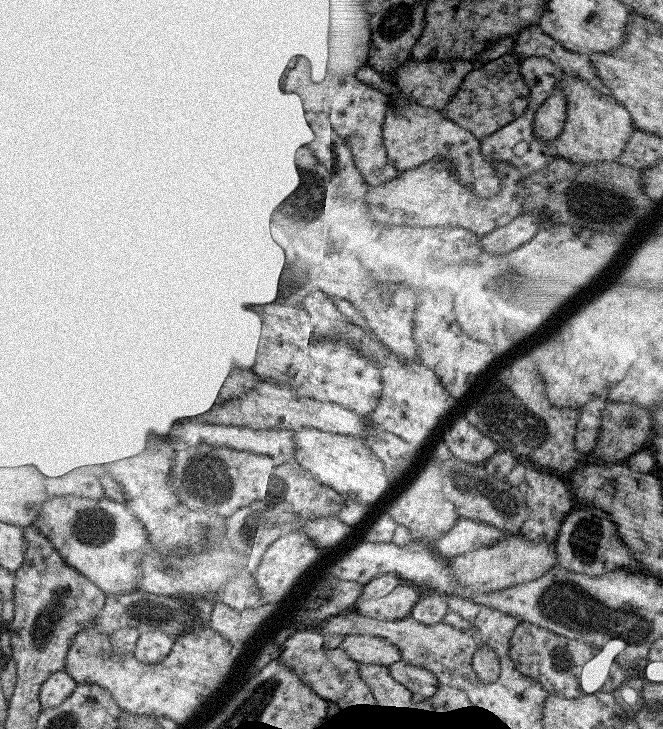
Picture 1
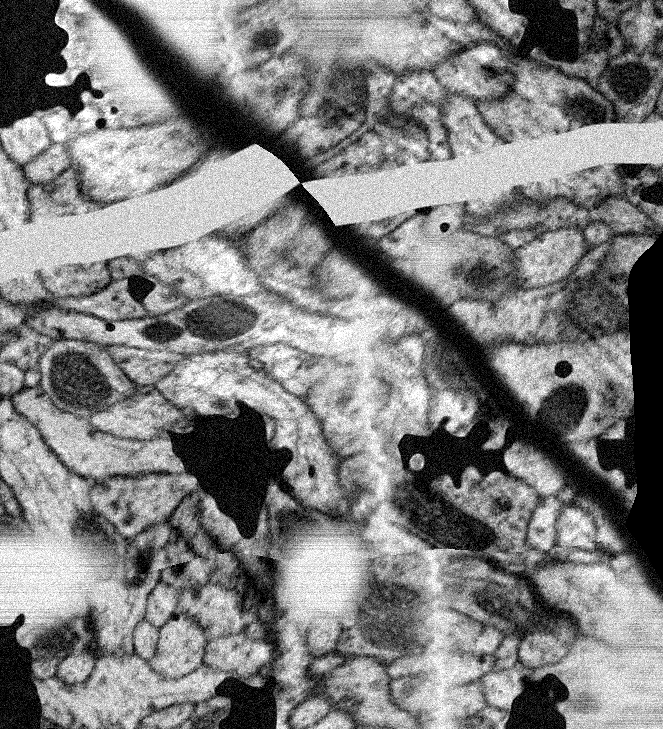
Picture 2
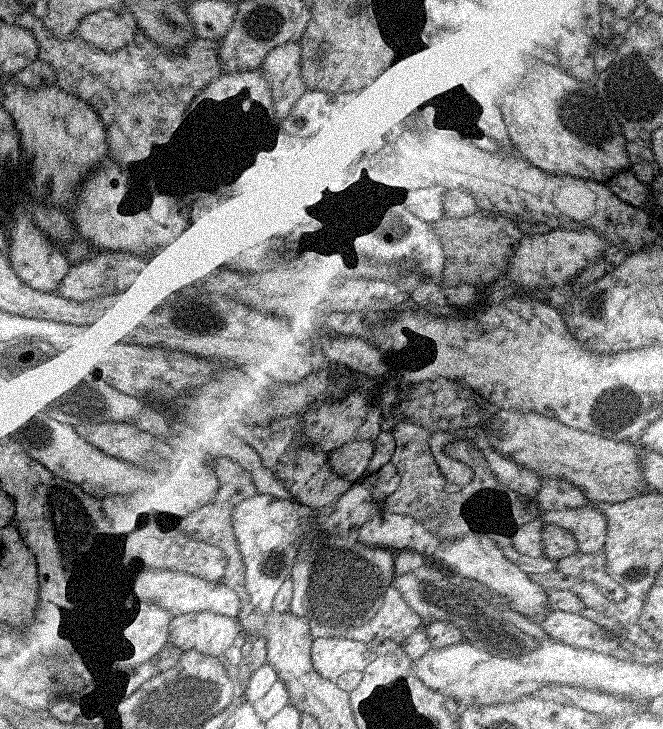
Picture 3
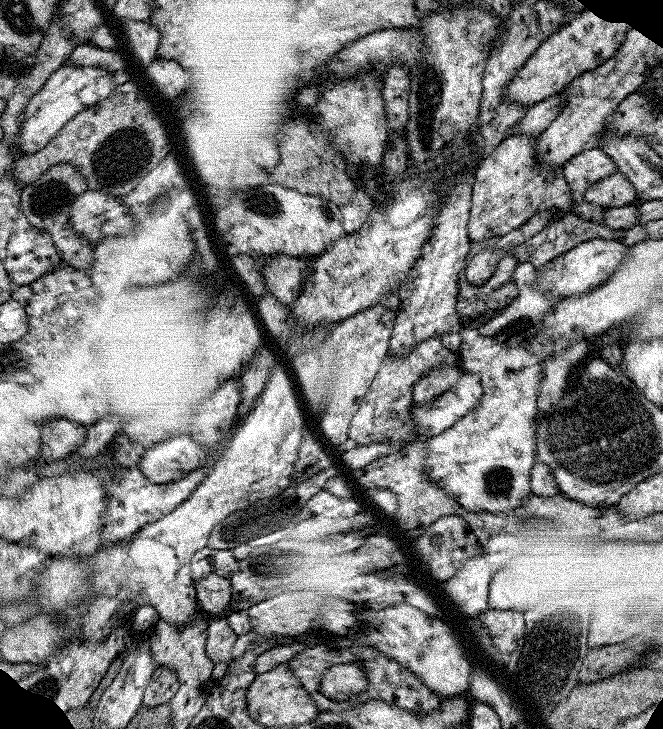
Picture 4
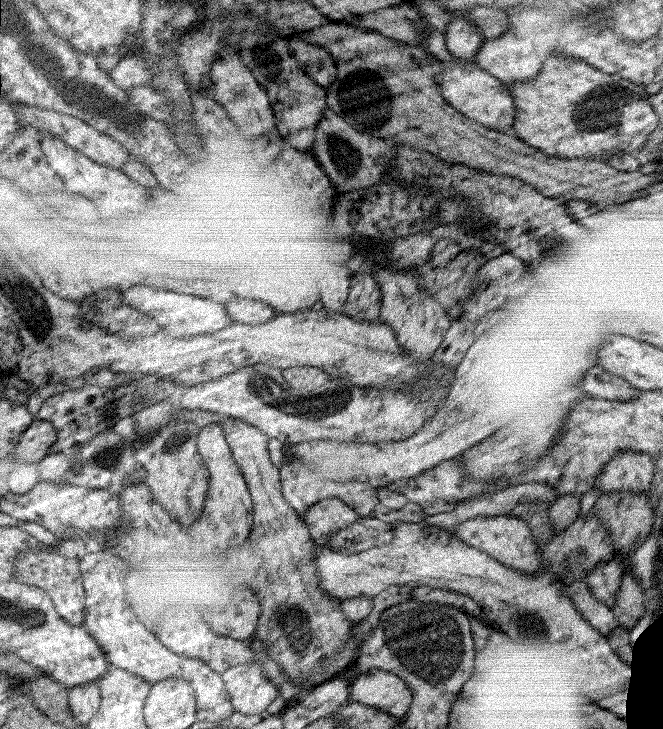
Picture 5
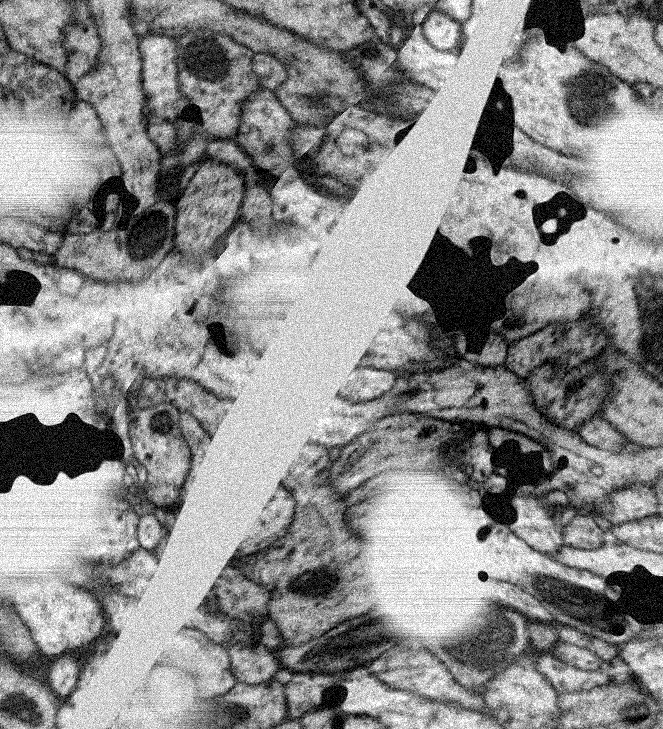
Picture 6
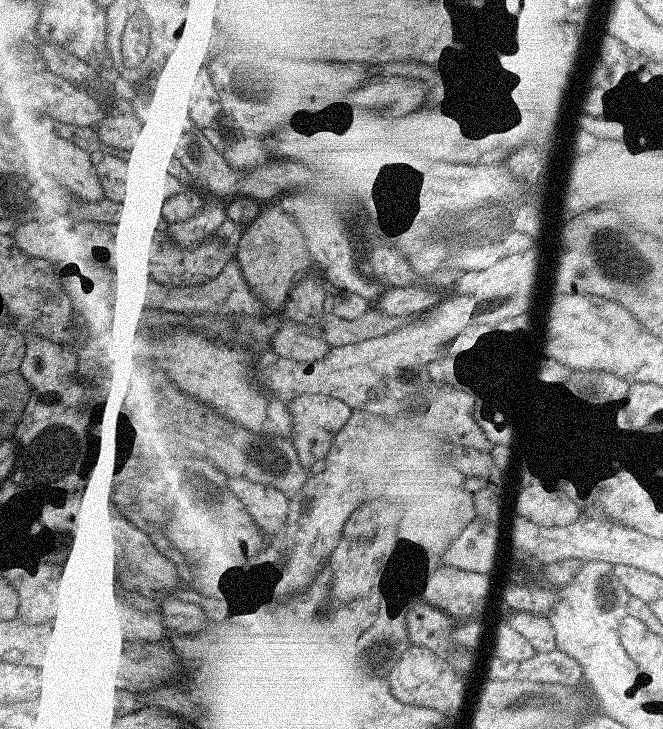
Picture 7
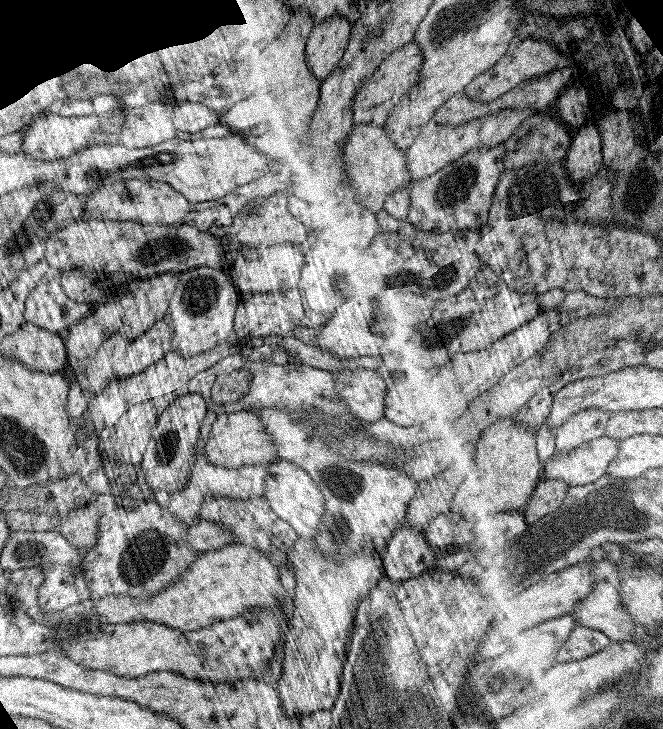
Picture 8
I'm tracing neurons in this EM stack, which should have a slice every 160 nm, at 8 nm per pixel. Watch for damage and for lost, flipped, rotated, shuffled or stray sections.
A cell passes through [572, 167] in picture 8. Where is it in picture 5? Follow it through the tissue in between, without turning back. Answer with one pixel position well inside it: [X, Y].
[38, 442]

